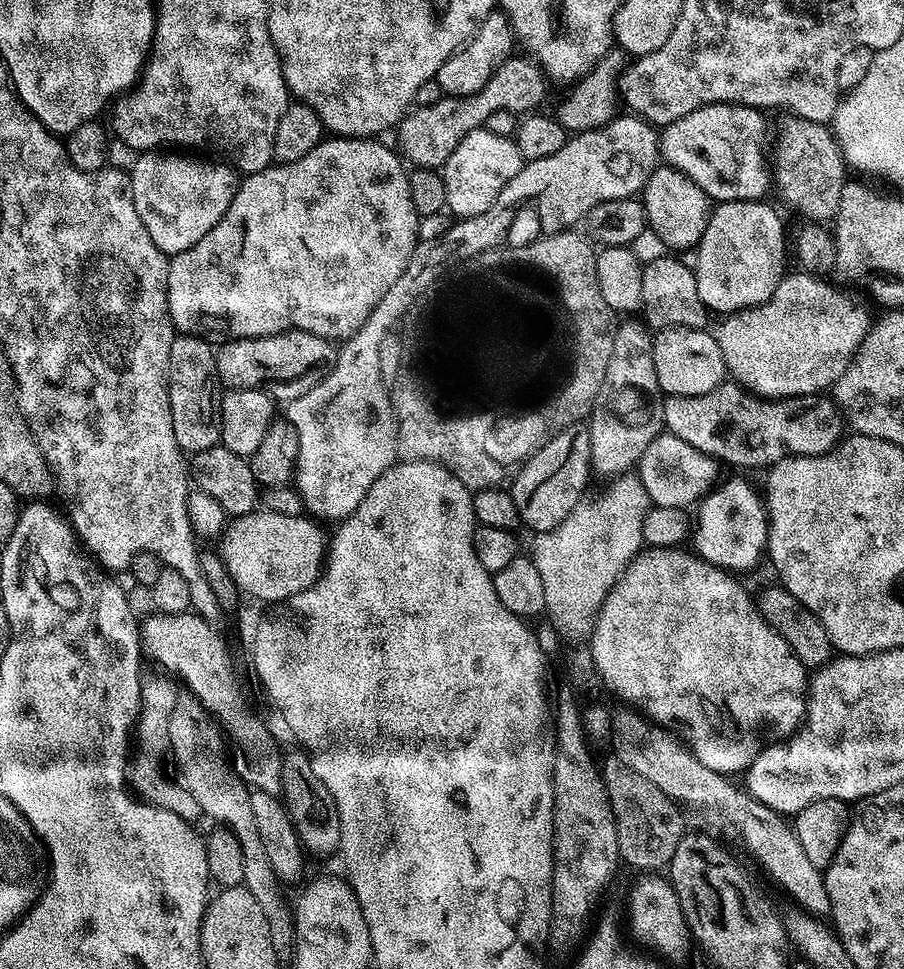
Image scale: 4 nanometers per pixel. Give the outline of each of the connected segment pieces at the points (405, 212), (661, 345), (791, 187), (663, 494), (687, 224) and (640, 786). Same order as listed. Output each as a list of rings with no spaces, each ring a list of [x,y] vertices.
[[[325,138],[318,146],[314,146],[314,150],[310,150],[310,154],[306,154],[306,158],[298,158],[298,162],[273,163],[261,172],[247,173],[239,181],[234,202],[230,202],[218,226],[214,226],[198,243],[190,246],[190,250],[182,250],[171,257],[168,265],[168,309],[172,327],[181,333],[205,338],[221,336],[219,339],[224,342],[255,336],[277,336],[280,332],[293,330],[318,334],[333,342],[343,342],[353,336],[370,318],[378,302],[382,302],[382,294],[386,294],[386,290],[390,290],[390,286],[402,278],[402,270],[406,270],[418,243],[416,231],[420,225],[420,216],[410,198],[409,169],[393,149],[392,153],[380,142],[376,138]]]
[[[662,328],[652,336],[652,358],[665,397],[706,394],[725,383],[726,369],[715,335],[704,328]]]
[[[788,118],[780,128],[780,137],[775,137],[770,152],[770,176],[774,181],[774,192],[788,208],[797,208],[808,222],[832,222],[838,214],[838,202],[842,202],[842,190],[846,183],[846,165],[840,147],[828,124],[815,124],[809,120]]]
[[[661,434],[646,446],[638,465],[638,475],[653,505],[687,509],[712,491],[718,480],[716,468],[717,460],[702,454],[702,450],[694,450],[690,442],[682,442],[682,438],[671,434]]]
[[[657,166],[644,184],[642,203],[647,227],[668,247],[665,249],[692,250],[700,243],[706,230],[710,201],[708,195],[689,176],[682,174],[677,168]]]
[[[609,758],[602,764],[602,775],[614,814],[621,861],[637,868],[637,873],[640,874],[656,874],[667,869],[674,858],[674,850],[678,850],[678,842],[682,842],[686,834],[683,816],[685,813],[675,800],[662,794],[662,790],[658,790],[654,782],[642,778],[642,774],[630,770],[630,766],[626,766],[621,760]]]

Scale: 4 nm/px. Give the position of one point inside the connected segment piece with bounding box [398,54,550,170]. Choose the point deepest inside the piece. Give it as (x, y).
(428, 135)

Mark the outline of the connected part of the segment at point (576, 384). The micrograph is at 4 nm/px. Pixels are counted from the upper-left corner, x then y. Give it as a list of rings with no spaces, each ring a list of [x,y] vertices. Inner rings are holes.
[[[576,230],[550,232],[537,235],[537,240],[520,244],[517,248],[501,246],[477,256],[471,255],[451,270],[445,271],[427,293],[420,297],[418,307],[410,316],[410,320],[413,320],[412,348],[416,353],[407,357],[402,383],[394,392],[396,455],[401,461],[442,466],[469,490],[494,488],[498,484],[496,468],[488,464],[488,456],[496,464],[519,466],[538,450],[542,450],[542,446],[546,446],[554,434],[566,430],[572,424],[581,423],[591,413],[602,390],[602,378],[606,378],[606,366],[610,366],[610,354],[614,350],[614,313],[606,306],[602,290],[598,290],[597,249],[581,236]]]

